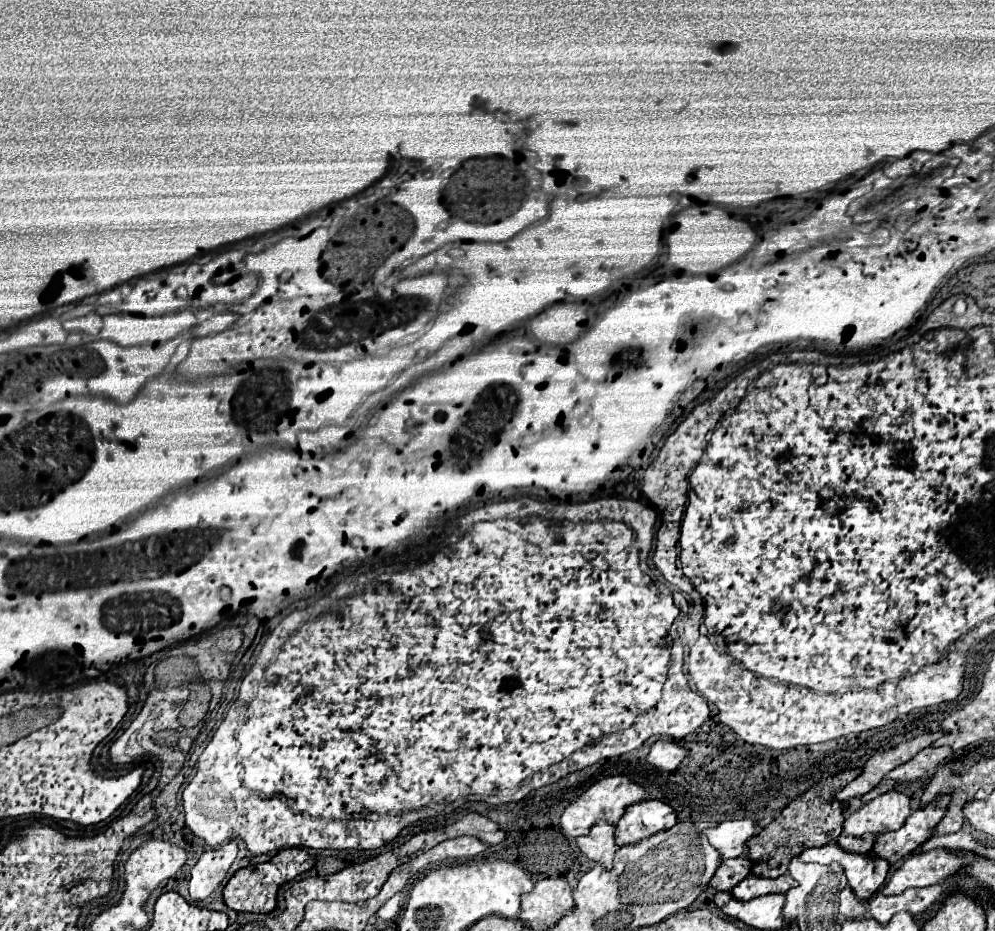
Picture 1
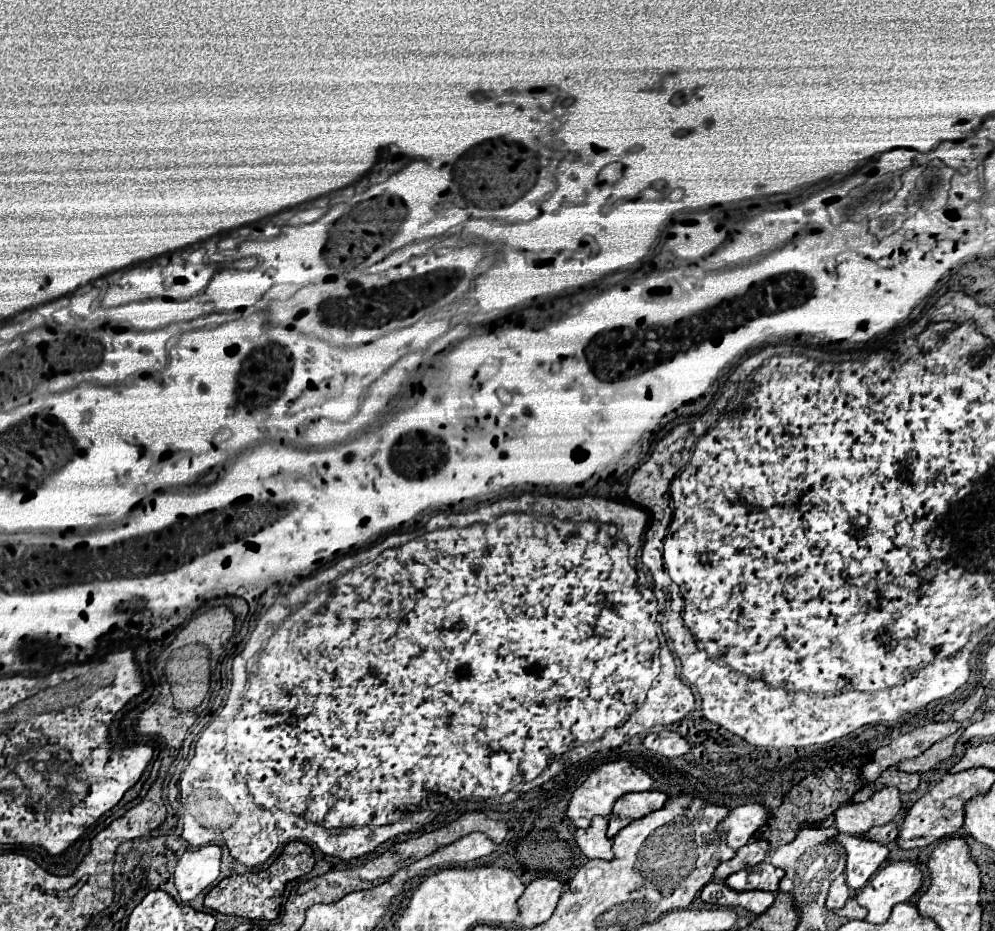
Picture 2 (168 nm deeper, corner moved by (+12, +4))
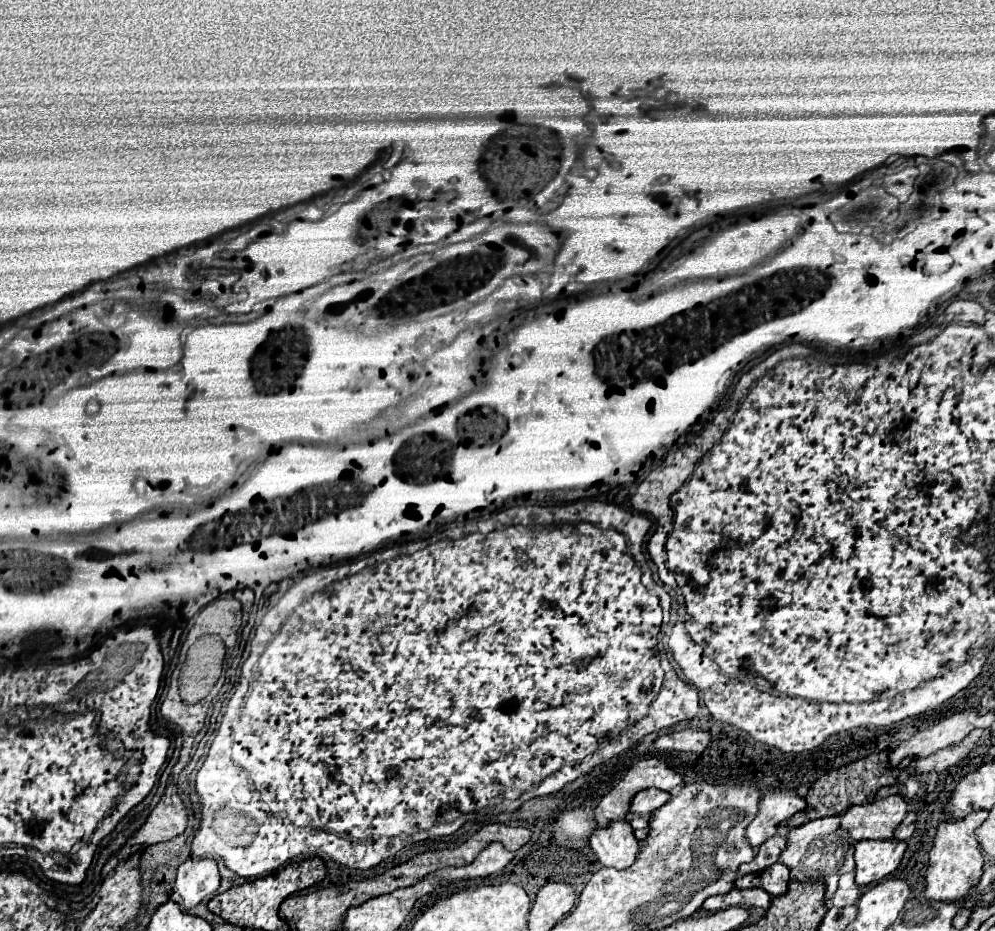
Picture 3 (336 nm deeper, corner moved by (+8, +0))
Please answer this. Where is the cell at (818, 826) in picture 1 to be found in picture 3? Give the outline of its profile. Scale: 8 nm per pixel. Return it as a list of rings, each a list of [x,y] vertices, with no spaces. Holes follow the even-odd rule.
[[[863,758],[863,760],[851,762],[847,766],[841,766],[837,770],[831,770],[831,772],[823,774],[819,780],[813,782],[813,786],[809,788],[809,792],[805,796],[805,802],[807,802],[805,820],[813,820],[813,818],[819,818],[819,816],[841,814],[845,808],[849,808],[853,804],[873,802],[879,788],[891,786],[891,780],[889,780],[891,772],[887,770],[887,766],[889,766],[887,758]]]

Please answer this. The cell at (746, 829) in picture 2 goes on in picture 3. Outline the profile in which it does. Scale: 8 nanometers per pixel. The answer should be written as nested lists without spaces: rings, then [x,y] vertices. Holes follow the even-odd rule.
[[[775,790],[763,796],[757,816],[745,830],[745,838],[751,848],[761,846],[767,838],[775,836],[777,826],[801,810],[805,810],[805,800],[799,798],[795,790]]]

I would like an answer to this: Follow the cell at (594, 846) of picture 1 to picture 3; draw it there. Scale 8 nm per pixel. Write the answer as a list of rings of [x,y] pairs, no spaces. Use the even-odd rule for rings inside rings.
[[[613,820],[607,828],[597,828],[589,844],[603,866],[625,870],[635,862],[639,842],[633,838],[631,826],[623,820]]]

